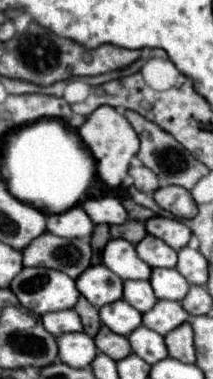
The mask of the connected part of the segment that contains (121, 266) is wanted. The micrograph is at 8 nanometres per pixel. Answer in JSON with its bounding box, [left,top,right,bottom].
[102,239,150,279]

